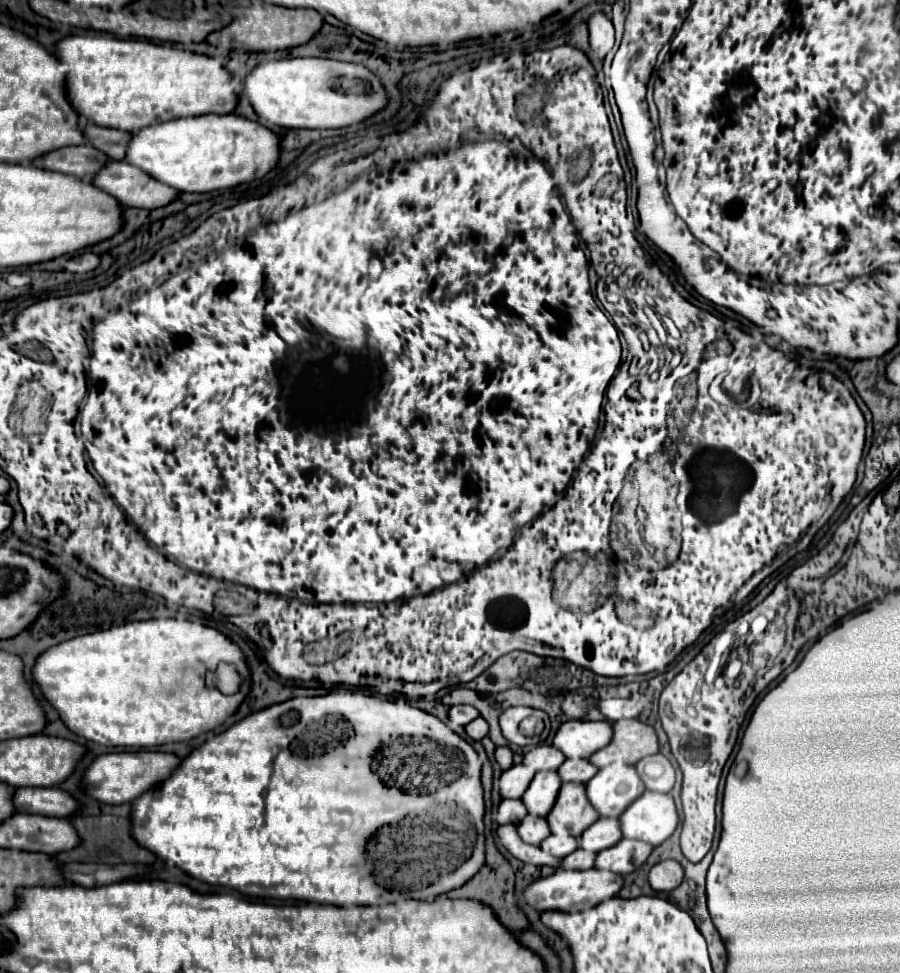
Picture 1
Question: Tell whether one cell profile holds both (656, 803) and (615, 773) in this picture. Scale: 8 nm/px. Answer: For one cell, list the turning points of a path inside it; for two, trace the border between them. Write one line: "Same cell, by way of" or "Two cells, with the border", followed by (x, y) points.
Two cells, with the border (618, 818), (635, 800), (637, 800), (637, 798), (639, 798), (639, 796), (641, 796), (641, 794), (643, 794), (643, 792), (646, 792), (646, 790)

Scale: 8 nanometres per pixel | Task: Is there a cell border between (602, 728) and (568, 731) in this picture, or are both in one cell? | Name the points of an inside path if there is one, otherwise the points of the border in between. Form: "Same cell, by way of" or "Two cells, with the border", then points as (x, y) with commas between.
Same cell, by way of (584, 731)

